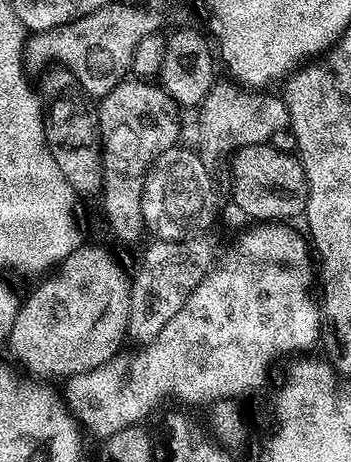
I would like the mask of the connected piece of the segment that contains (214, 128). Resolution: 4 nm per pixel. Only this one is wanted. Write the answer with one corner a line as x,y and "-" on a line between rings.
213,84
198,109
200,125
210,140
235,151
247,145
267,145
275,133
291,126
288,104
279,96
271,97
268,91
243,91
235,84
227,84

